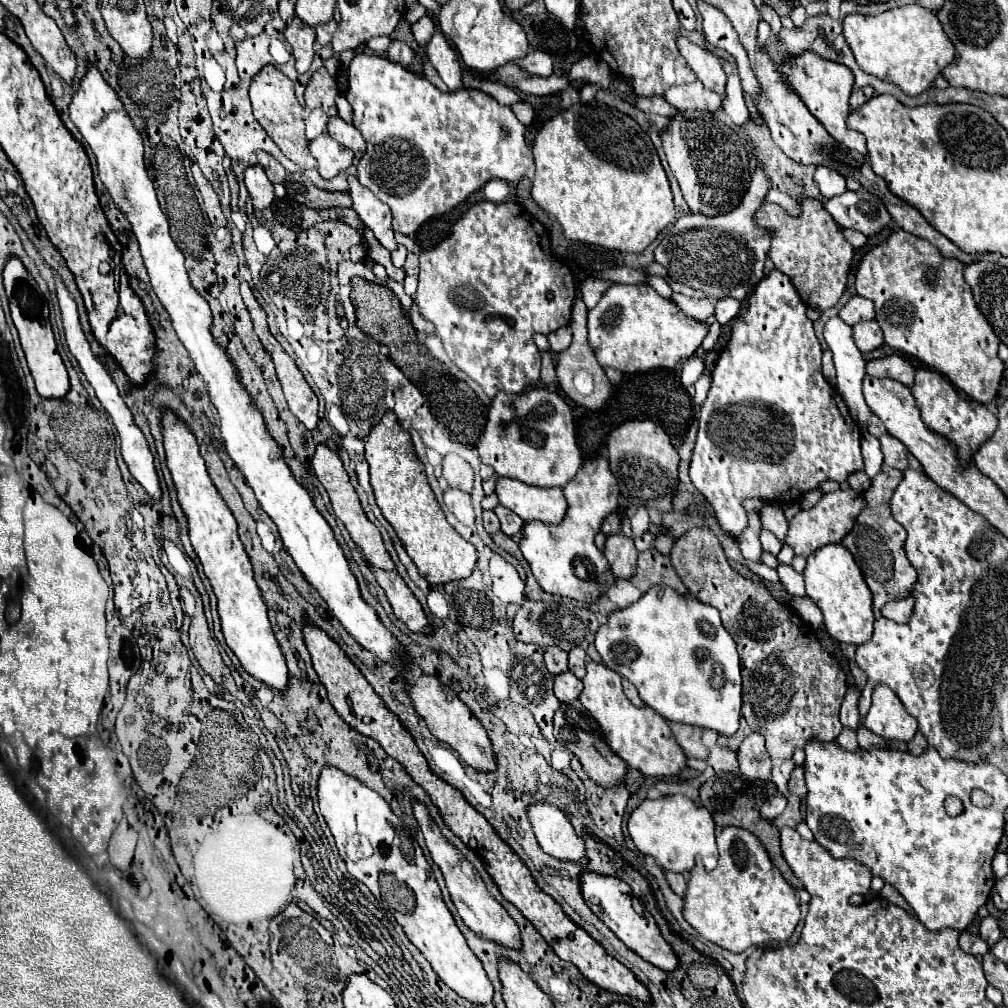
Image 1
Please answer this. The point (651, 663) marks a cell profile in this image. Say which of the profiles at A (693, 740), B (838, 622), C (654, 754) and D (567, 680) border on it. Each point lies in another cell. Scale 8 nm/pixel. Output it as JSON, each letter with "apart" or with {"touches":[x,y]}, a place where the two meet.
{"A":{"touches":[686,723]},"B":"apart","C":{"touches":[657,712]},"D":"apart"}

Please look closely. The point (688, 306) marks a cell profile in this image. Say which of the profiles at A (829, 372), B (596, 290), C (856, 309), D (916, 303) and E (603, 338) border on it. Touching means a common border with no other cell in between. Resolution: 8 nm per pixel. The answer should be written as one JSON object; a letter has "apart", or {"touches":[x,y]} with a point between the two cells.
{"A":"apart","B":"apart","C":"apart","D":"apart","E":{"touches":[686,314]}}

